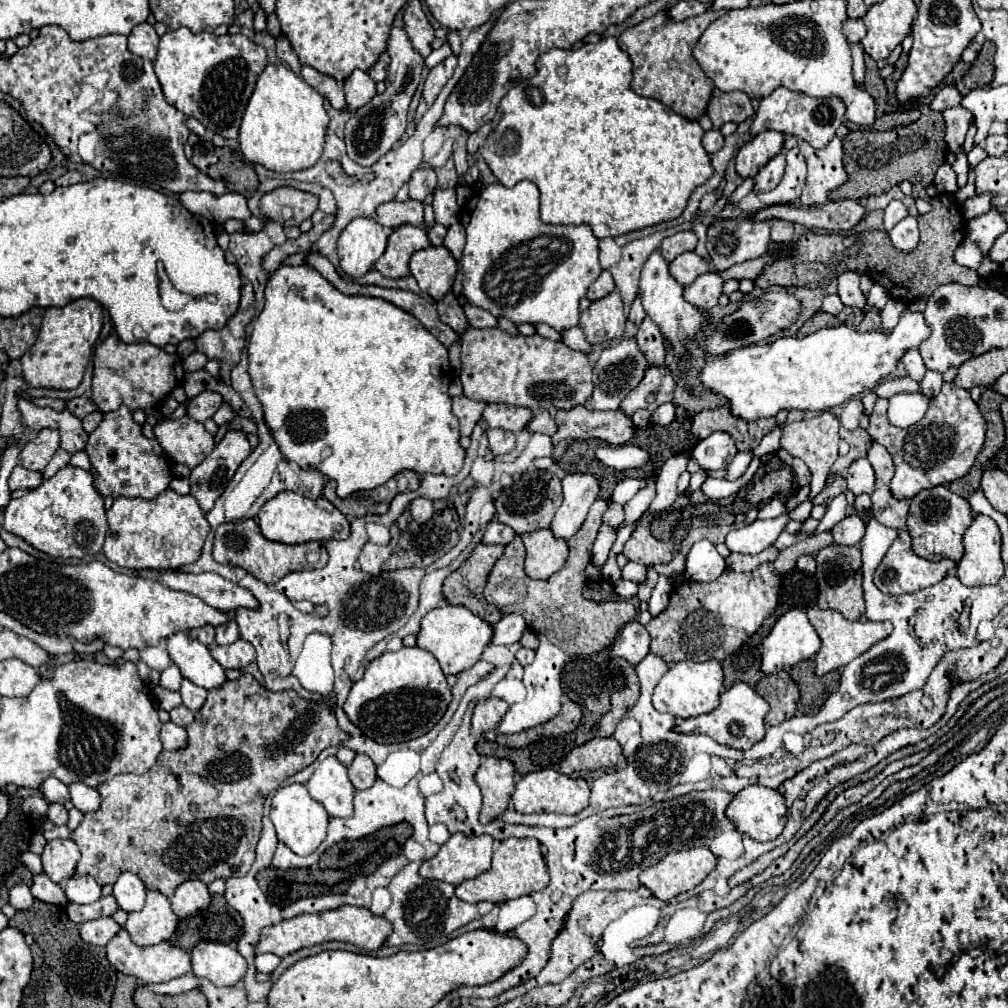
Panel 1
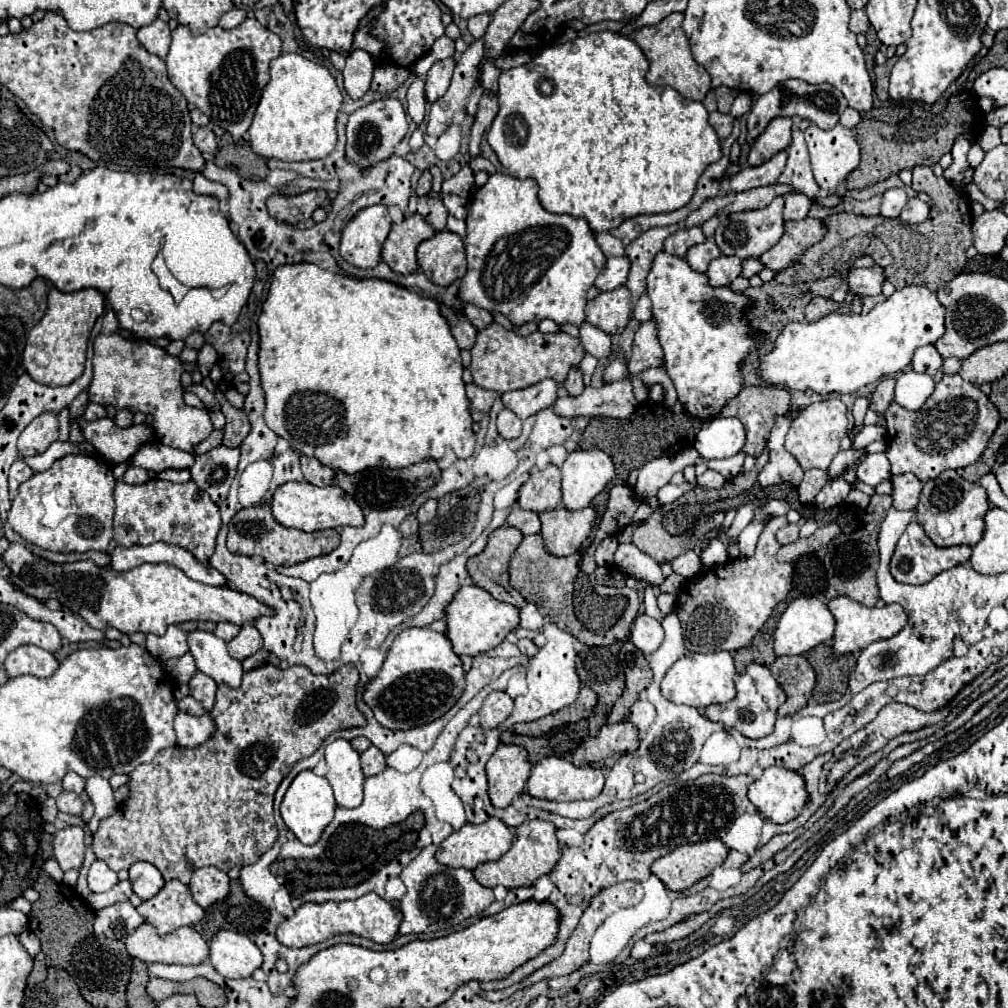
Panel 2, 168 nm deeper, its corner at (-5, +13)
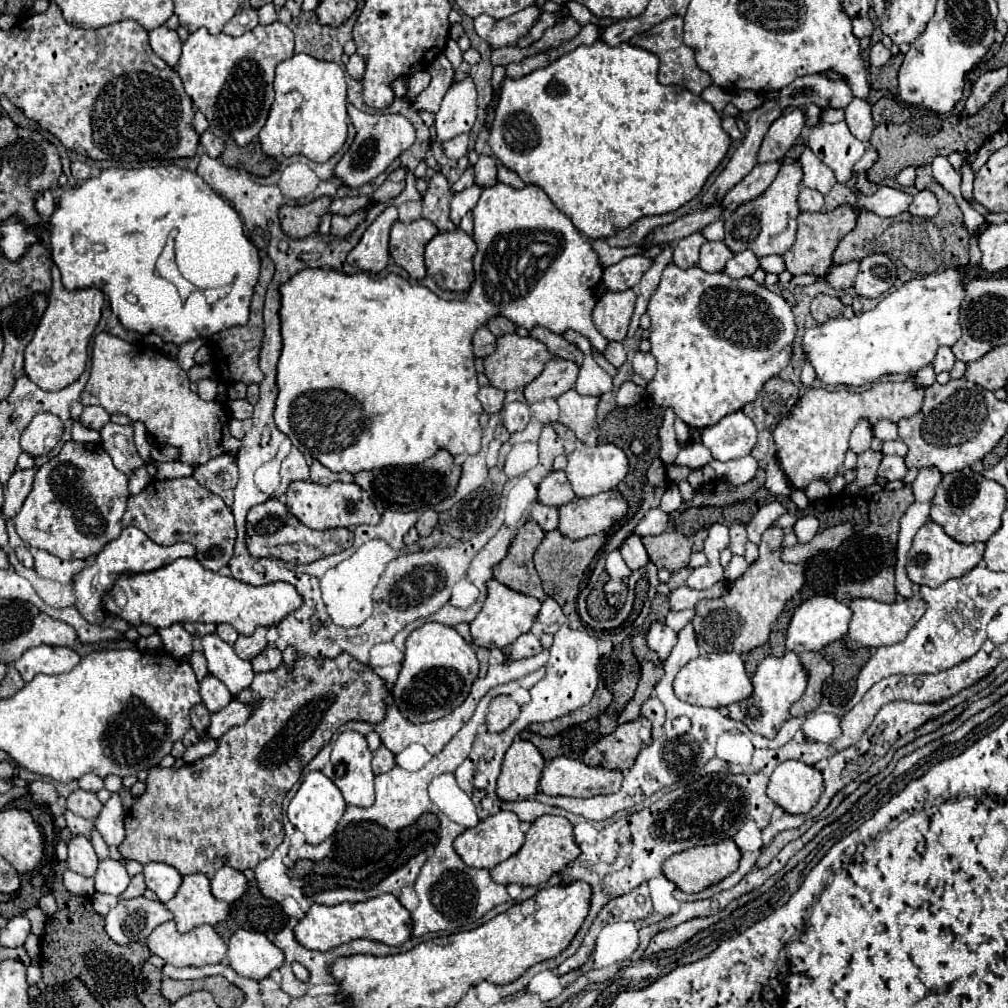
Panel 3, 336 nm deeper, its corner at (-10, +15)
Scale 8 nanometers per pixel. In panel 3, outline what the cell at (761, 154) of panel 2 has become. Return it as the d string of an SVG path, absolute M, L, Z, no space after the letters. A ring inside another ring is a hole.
M795 109L787 115L781 115L773 125L769 127L761 149L759 149L759 163L767 161L781 161L793 141L801 135L801 129L805 125L805 115L801 109Z

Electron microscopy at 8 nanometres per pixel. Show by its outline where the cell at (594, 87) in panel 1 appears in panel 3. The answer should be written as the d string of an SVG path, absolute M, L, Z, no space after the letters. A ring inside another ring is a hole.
M597 39L593 45L579 45L571 53L561 55L557 61L553 61L549 67L537 69L525 77L519 79L505 79L499 95L499 105L495 109L495 119L491 125L491 135L489 135L489 147L495 153L495 157L515 171L525 183L539 185L553 205L573 221L573 225L589 239L599 239L599 237L611 237L617 231L629 227L633 221L647 217L647 215L663 215L671 213L679 207L683 207L687 201L691 201L705 185L707 177L715 171L715 167L721 163L721 159L727 155L727 149L731 145L729 135L721 127L721 117L715 113L715 109L703 101L701 97L693 95L685 87L671 87L671 85L661 85L657 81L657 67L659 59L657 55L635 47L631 43L621 43L611 47L603 39Z

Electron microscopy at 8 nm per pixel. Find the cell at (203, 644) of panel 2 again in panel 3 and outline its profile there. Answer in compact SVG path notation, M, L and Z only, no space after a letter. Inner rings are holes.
M205 635L201 639L203 655L207 659L209 673L225 683L225 687L237 695L241 689L247 689L253 681L253 669L249 661L243 661L235 655L233 647L227 645L219 635Z

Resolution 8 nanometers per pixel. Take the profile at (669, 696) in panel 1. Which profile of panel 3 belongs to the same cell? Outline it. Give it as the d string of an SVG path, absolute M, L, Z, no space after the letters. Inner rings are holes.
M709 653L709 655L699 655L691 659L675 677L673 681L673 691L675 695L691 705L699 707L727 707L729 703L743 701L751 695L753 687L751 681L747 679L743 661L737 653Z

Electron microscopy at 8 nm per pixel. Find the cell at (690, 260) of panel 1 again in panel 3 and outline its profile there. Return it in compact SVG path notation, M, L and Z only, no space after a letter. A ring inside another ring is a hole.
M707 241L701 247L701 257L699 257L699 267L707 273L717 273L723 271L725 263L729 261L729 257L733 257L733 253L729 251L729 247L721 241Z

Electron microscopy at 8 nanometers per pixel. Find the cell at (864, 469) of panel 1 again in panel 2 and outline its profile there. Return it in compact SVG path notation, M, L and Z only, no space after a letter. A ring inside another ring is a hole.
M874 453L868 455L856 469L856 477L872 487L876 487L878 483L890 479L890 463L886 453Z

